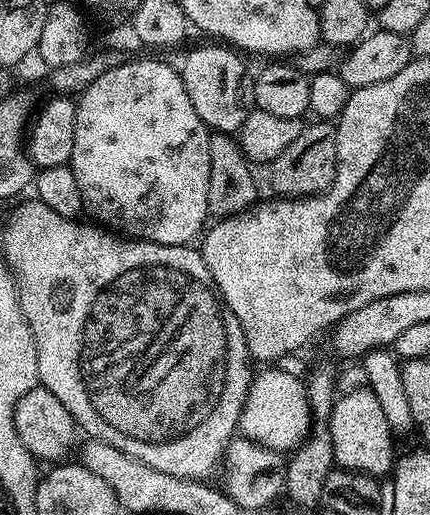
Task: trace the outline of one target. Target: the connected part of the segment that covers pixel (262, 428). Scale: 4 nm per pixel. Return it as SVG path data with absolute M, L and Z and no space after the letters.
M268 365L257 370L246 393L246 401L240 414L239 434L245 439L261 443L281 453L291 452L299 447L310 430L308 391L288 371L279 371L279 366Z

